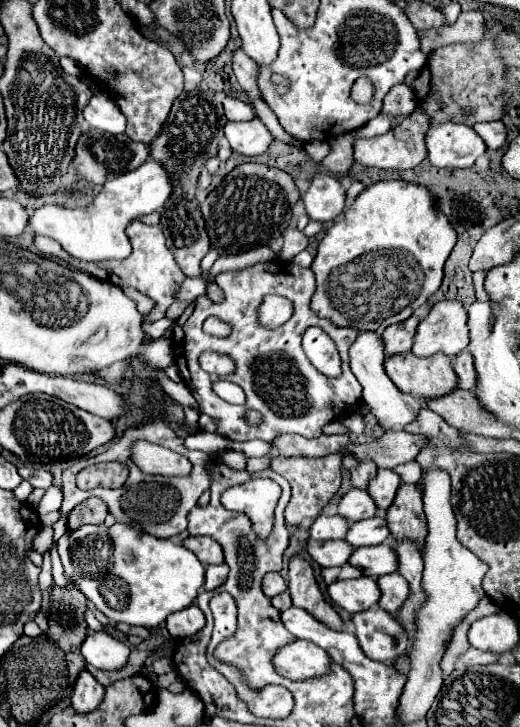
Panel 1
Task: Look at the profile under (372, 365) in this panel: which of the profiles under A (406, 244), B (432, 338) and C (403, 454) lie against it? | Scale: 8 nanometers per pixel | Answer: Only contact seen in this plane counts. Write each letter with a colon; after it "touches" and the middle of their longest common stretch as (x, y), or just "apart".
A: touches (370, 331)
B: apart
C: touches (395, 429)

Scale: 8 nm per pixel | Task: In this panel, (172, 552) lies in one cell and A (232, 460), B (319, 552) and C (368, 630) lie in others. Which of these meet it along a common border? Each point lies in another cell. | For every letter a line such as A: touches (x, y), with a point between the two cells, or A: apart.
A: apart
B: apart
C: apart

